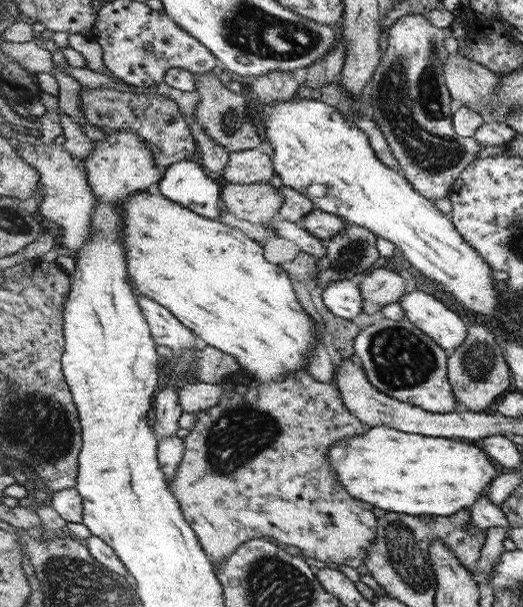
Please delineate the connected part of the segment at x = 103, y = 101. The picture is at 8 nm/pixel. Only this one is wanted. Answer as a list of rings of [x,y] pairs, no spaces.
[[[84,85],[82,110],[89,123],[101,127],[113,135],[122,129],[130,129],[142,135],[145,143],[153,150],[156,162],[161,167],[187,160],[196,151],[195,135],[180,103],[159,93],[143,93],[111,88],[92,88]]]

